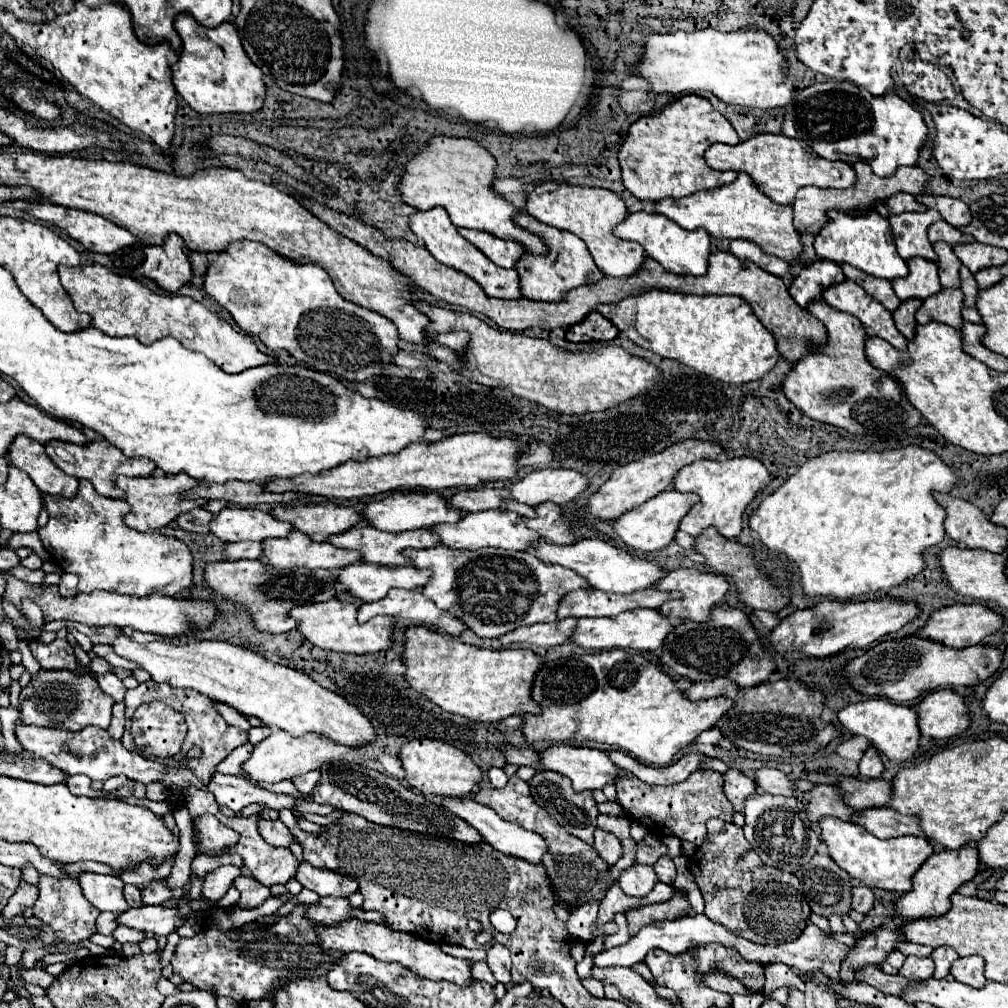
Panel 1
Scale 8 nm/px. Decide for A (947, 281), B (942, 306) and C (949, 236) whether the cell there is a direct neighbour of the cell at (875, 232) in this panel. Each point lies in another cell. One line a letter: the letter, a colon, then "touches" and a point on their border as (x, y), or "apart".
A: apart
B: apart
C: apart

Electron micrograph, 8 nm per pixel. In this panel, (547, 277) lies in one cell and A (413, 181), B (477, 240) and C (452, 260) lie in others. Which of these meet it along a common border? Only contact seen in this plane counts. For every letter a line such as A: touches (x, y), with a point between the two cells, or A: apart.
A: touches (532, 233)
B: touches (518, 259)
C: touches (518, 281)

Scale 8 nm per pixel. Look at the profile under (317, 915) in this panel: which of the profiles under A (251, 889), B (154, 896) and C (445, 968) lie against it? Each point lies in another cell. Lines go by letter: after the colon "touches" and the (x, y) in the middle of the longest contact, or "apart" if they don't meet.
A: apart
B: apart
C: touches (333, 923)

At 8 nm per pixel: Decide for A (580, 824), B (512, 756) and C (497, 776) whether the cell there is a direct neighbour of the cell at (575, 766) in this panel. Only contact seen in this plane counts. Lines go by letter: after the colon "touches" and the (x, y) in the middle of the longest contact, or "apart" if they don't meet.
A: touches (567, 778)
B: touches (537, 760)
C: apart

